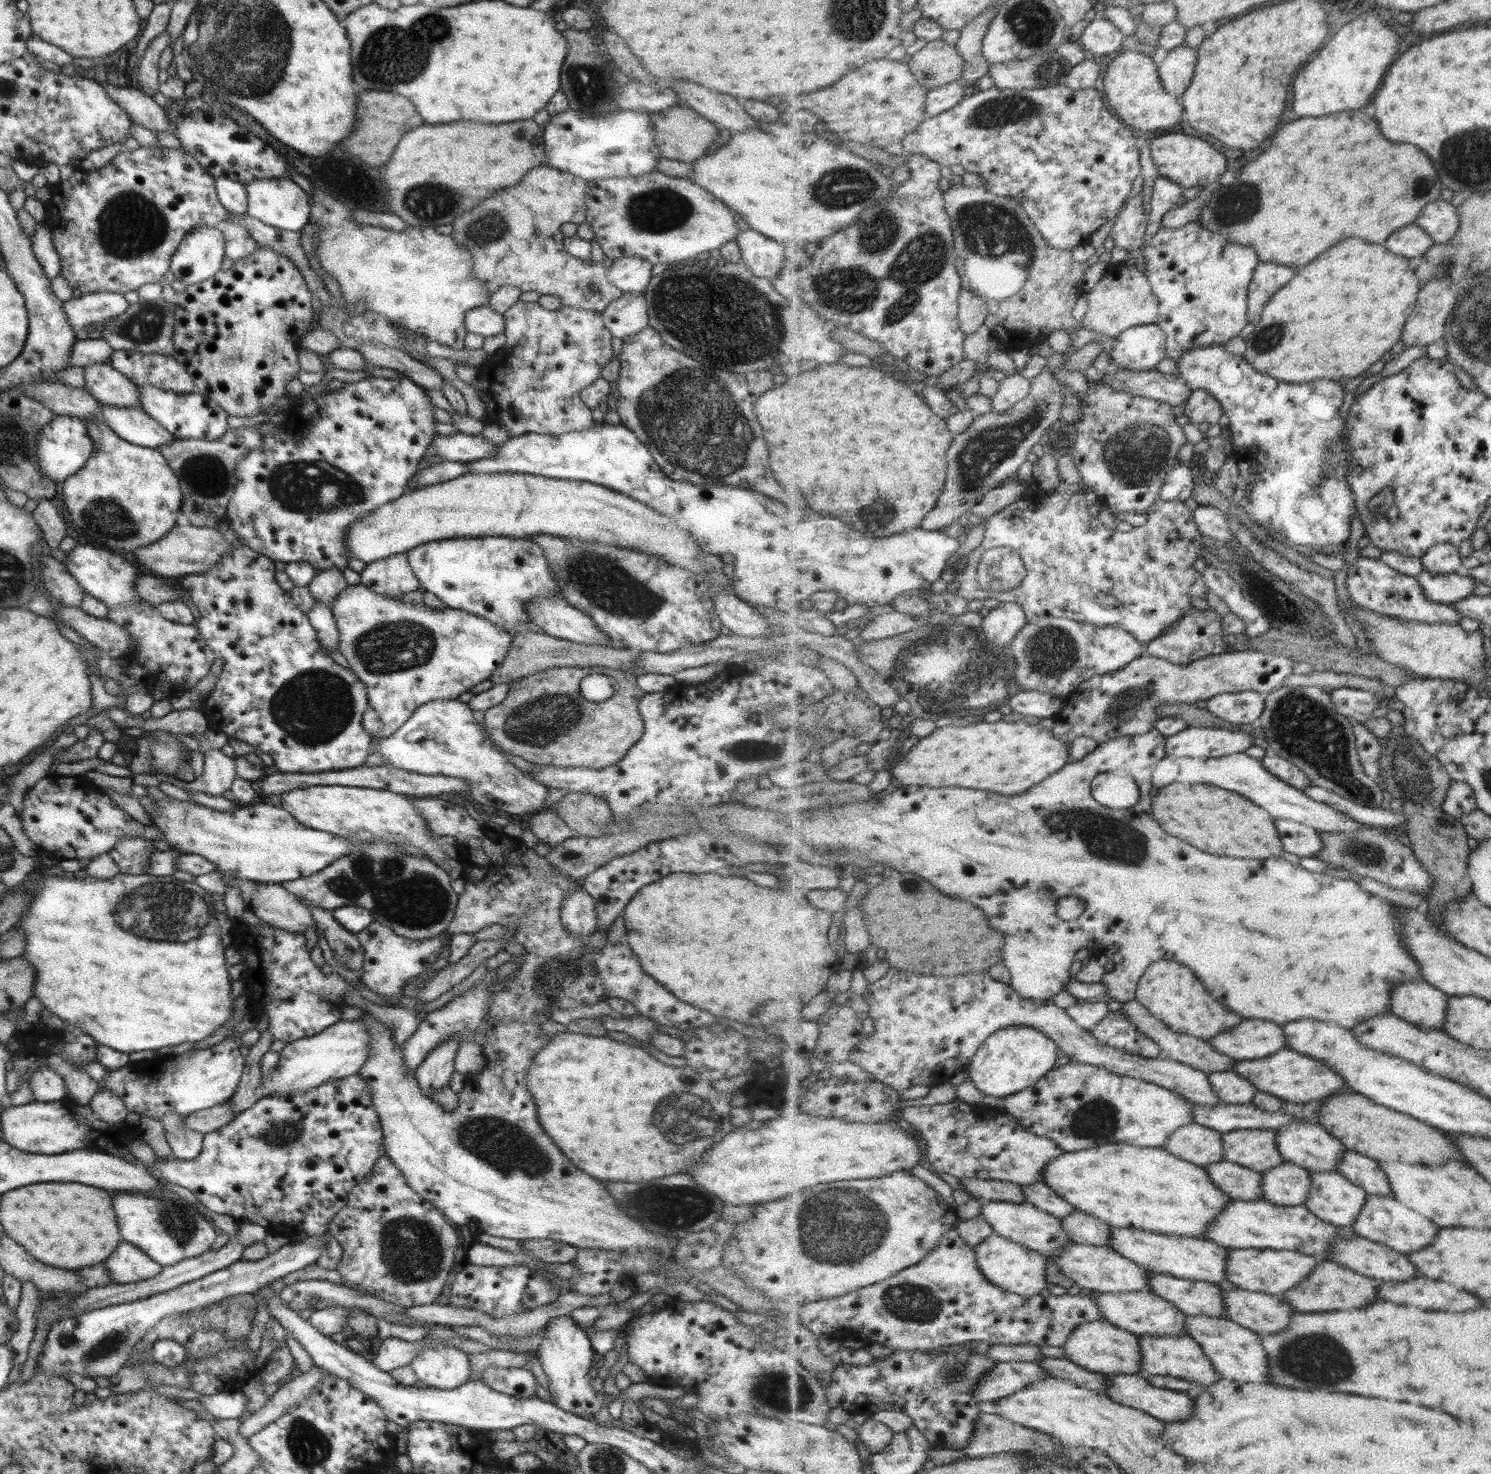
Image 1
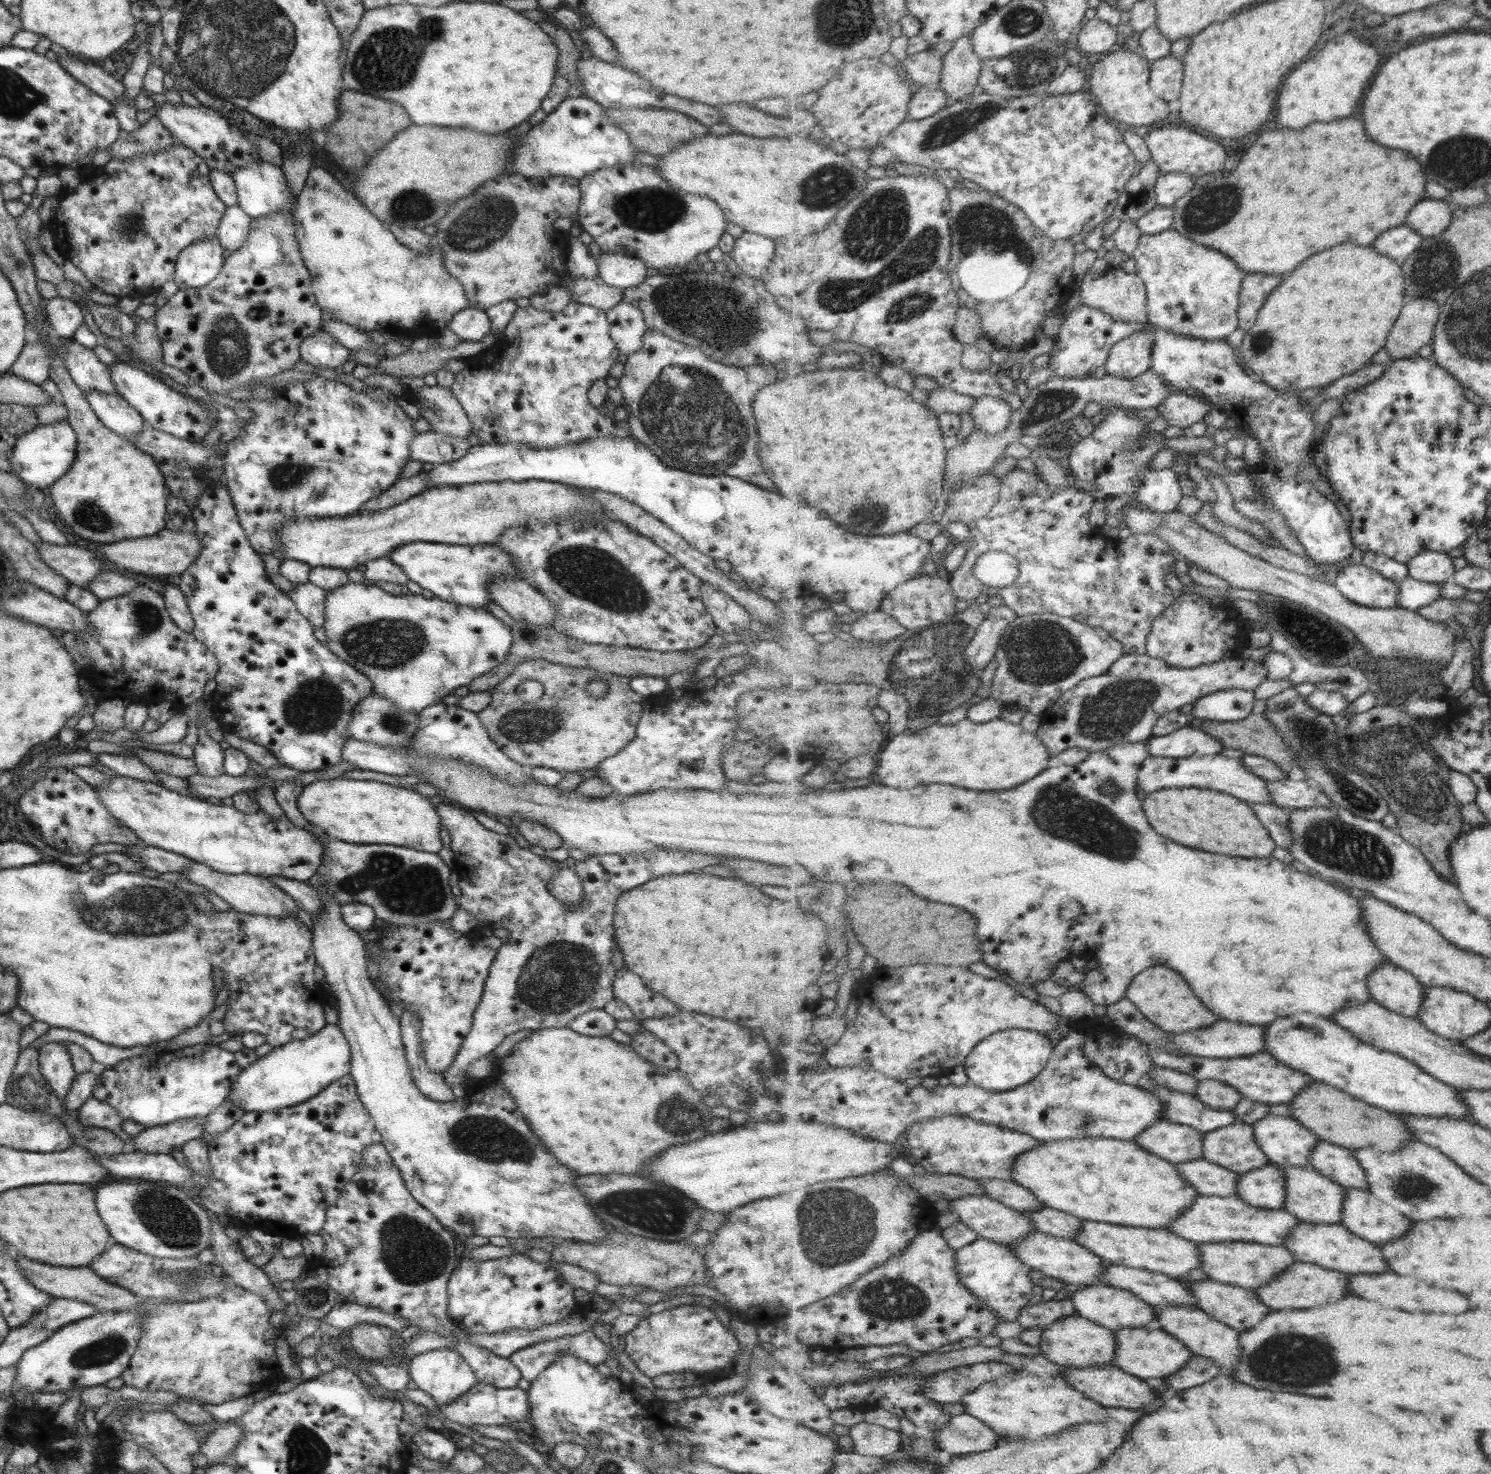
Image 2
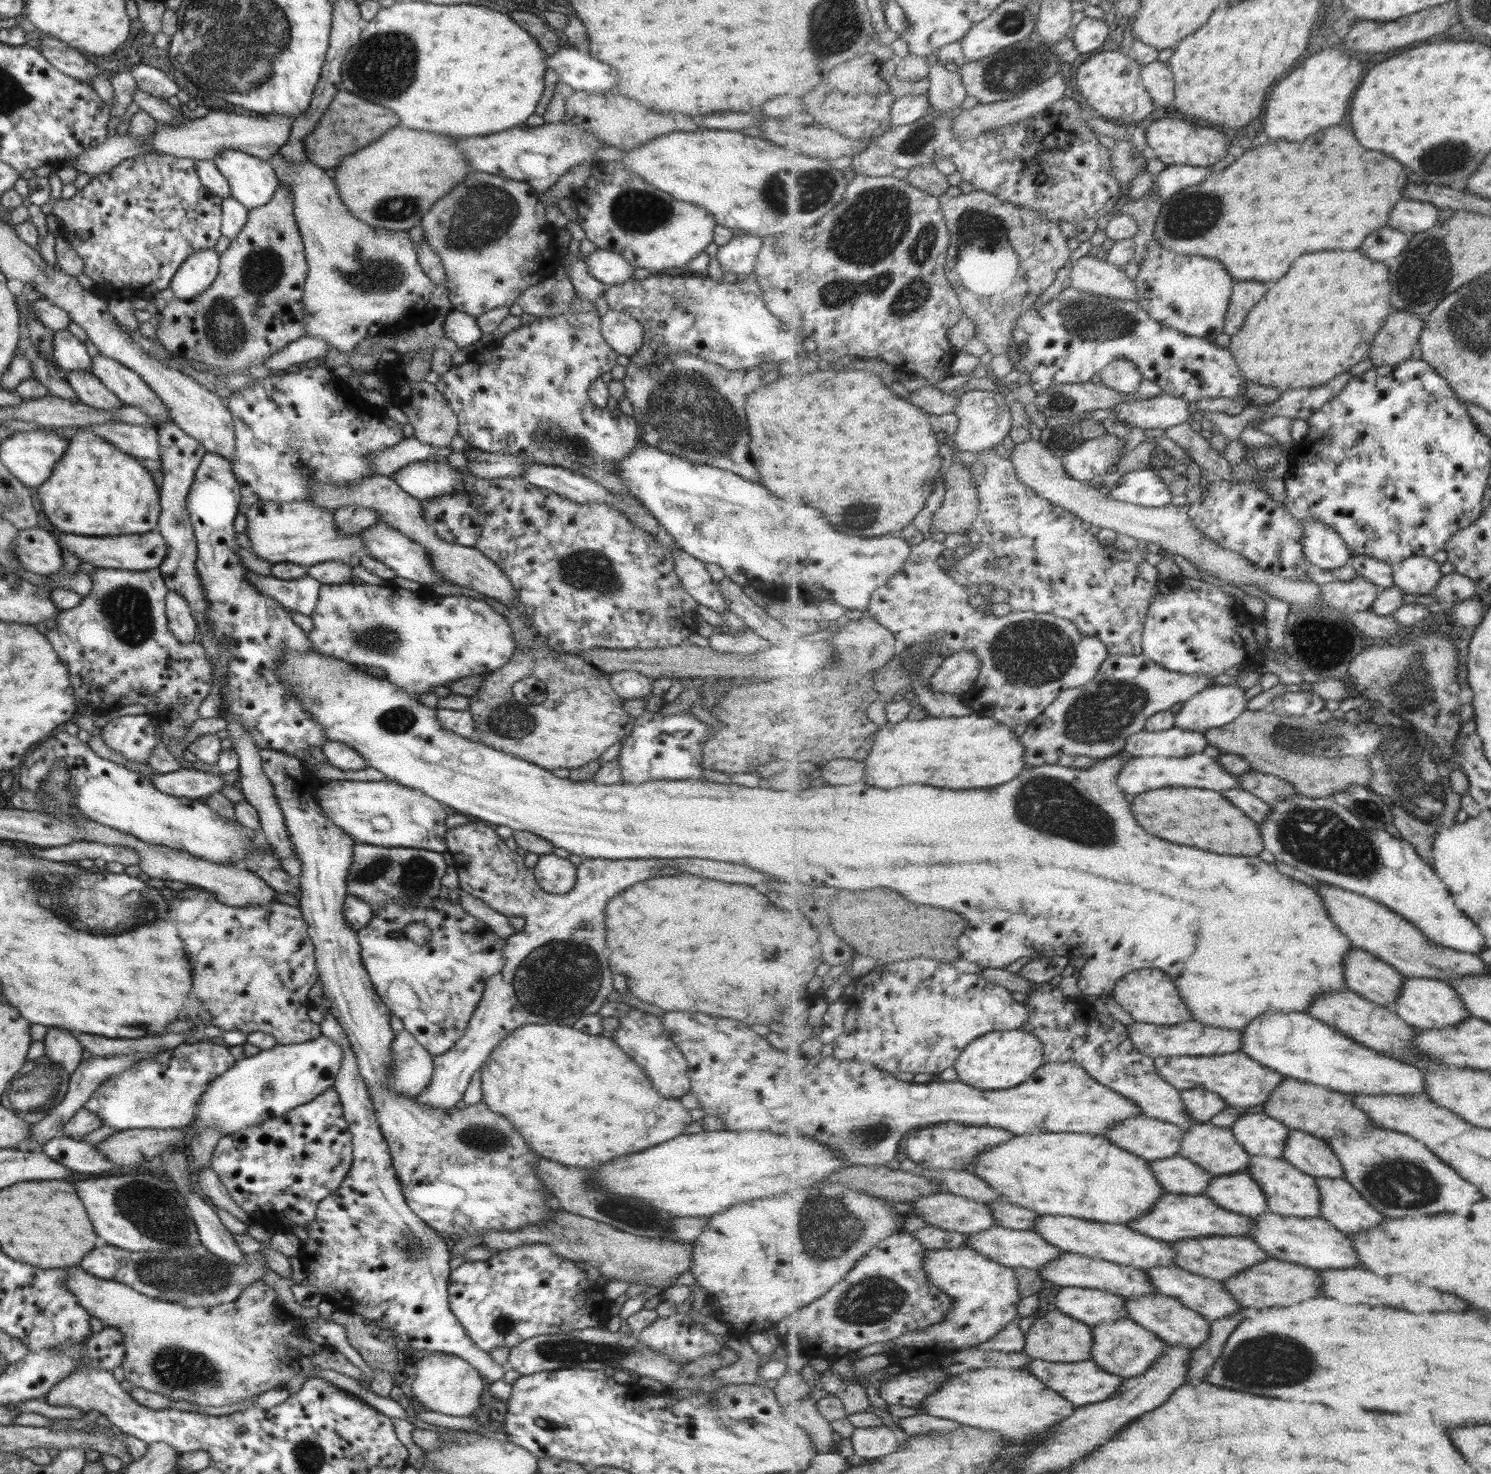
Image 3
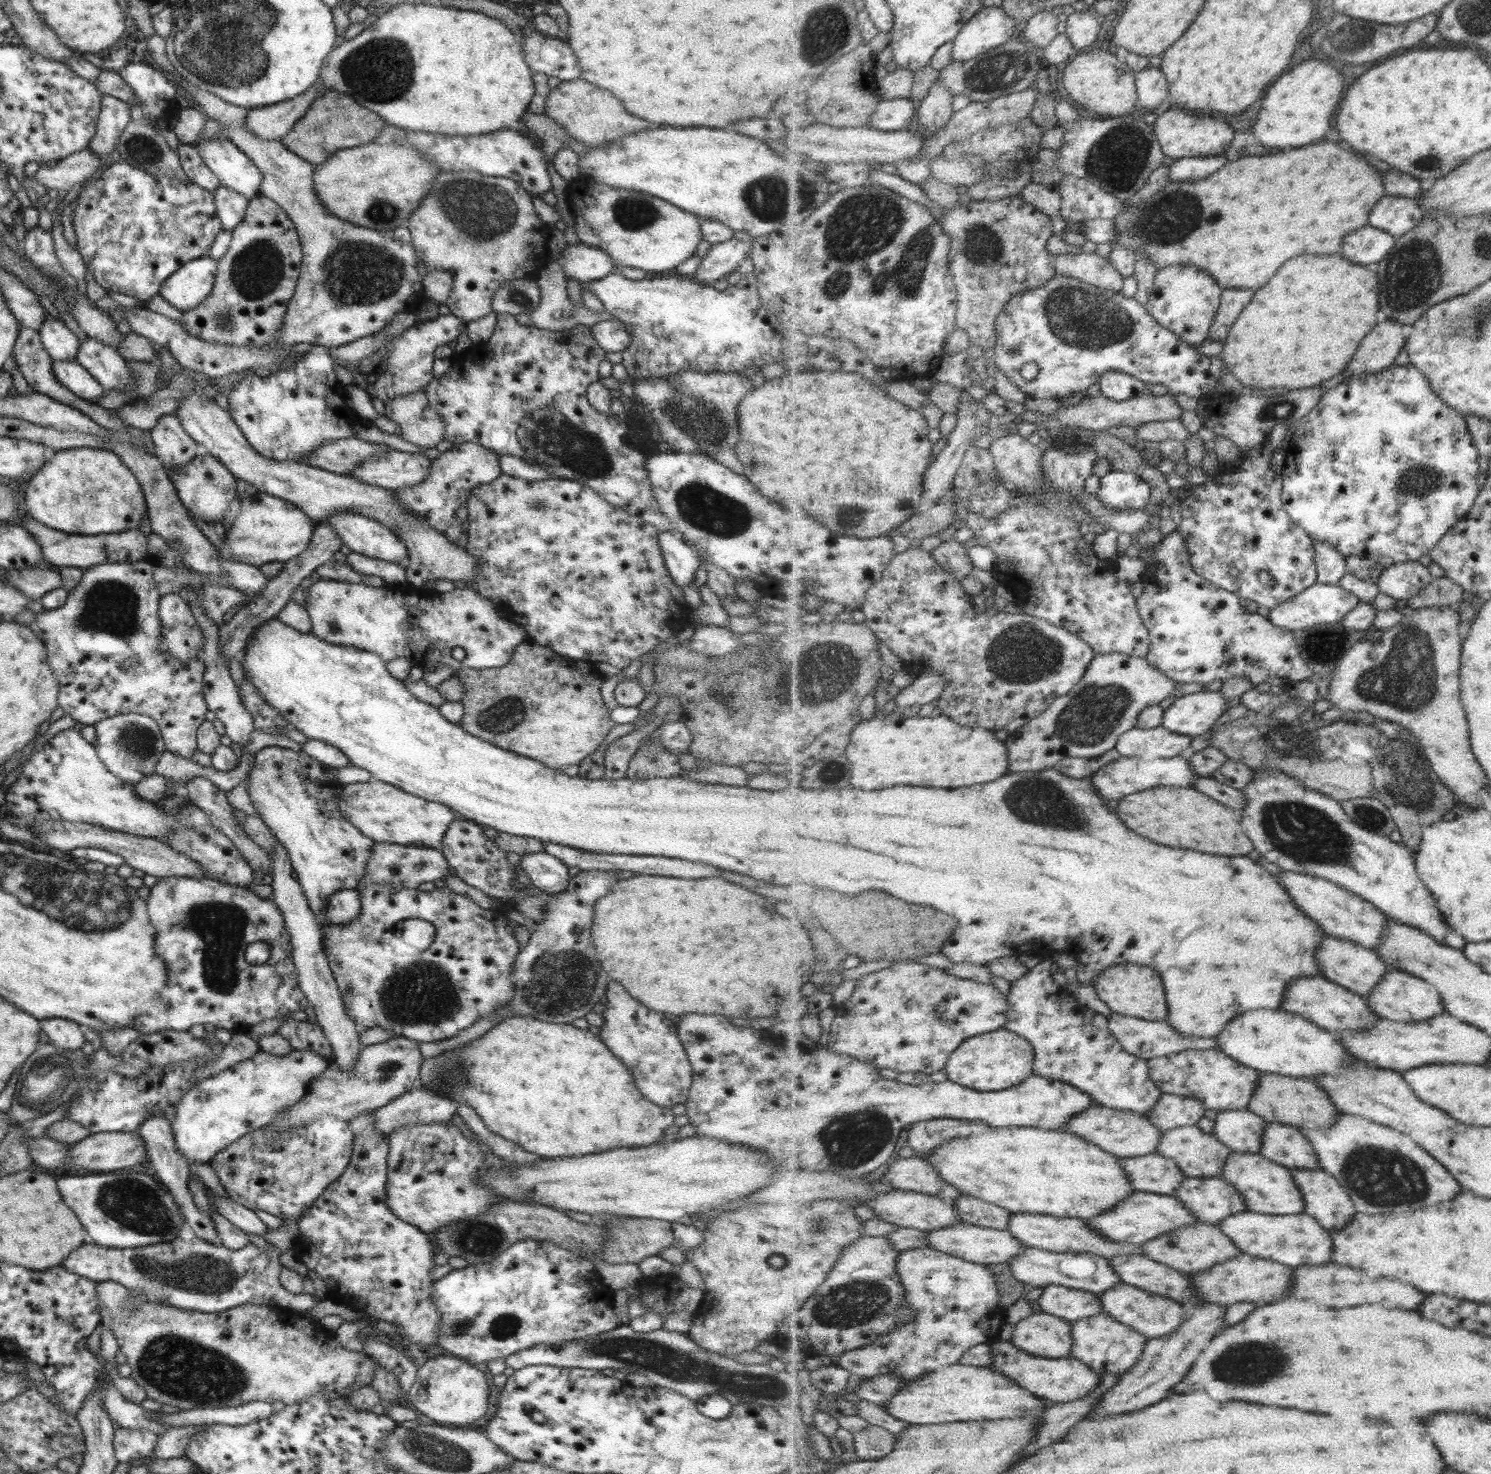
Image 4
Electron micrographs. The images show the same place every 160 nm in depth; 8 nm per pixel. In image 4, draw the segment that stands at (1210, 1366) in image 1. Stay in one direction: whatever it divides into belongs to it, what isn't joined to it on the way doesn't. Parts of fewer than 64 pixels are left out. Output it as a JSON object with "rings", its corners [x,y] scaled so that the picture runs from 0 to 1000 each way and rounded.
{"rings":[[[741,890],[724,894],[718,898],[720,908],[718,920],[723,921],[725,924],[728,924],[733,929],[739,933],[752,933],[757,929],[760,929],[763,923],[766,921],[769,910],[771,909],[769,906],[765,905],[753,897],[749,897]]]}

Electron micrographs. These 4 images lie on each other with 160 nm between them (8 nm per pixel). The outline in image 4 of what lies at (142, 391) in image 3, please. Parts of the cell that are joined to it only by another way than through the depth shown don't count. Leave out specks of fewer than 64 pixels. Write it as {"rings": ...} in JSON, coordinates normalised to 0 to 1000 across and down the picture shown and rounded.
{"rings":[[[57,229],[52,233],[50,244],[53,246],[70,265],[76,264],[82,266],[86,261],[89,258],[87,256],[88,251],[81,241],[73,234],[64,231],[61,229]]]}

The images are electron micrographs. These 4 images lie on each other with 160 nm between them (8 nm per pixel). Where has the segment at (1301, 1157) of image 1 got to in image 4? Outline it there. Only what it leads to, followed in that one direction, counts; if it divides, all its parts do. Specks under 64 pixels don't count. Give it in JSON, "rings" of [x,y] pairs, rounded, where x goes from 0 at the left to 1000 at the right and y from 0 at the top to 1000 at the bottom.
{"rings":[[[837,752],[819,754],[815,758],[815,771],[827,781],[846,783],[850,760]]]}

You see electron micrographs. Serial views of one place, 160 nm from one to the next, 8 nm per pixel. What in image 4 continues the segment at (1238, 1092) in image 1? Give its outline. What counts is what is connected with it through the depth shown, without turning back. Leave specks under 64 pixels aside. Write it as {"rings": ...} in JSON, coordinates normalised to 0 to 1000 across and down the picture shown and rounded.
{"rings":[[[783,742],[779,742],[774,752],[768,757],[770,757],[775,765],[780,767],[803,763],[804,760],[807,760],[810,753],[808,748],[802,745]]]}

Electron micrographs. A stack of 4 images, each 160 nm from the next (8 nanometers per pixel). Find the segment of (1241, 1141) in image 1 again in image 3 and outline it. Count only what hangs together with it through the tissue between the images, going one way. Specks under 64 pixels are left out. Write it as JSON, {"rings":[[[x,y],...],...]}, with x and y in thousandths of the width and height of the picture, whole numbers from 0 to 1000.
{"rings":[[[812,761],[795,767],[791,784],[815,798],[835,794],[840,784],[828,773],[826,765],[815,764]]]}

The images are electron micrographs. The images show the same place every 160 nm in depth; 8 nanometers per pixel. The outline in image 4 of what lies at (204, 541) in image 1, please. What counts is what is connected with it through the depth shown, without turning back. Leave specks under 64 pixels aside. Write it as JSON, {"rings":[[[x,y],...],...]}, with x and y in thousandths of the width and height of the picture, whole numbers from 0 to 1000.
{"rings":[[[19,351],[15,351],[14,358],[17,360],[24,369],[30,381],[37,385],[50,385],[55,387],[59,384],[70,382],[87,382],[99,379],[97,370],[99,362],[94,362],[92,358],[74,362],[64,362],[61,364],[44,362],[36,360]]]}

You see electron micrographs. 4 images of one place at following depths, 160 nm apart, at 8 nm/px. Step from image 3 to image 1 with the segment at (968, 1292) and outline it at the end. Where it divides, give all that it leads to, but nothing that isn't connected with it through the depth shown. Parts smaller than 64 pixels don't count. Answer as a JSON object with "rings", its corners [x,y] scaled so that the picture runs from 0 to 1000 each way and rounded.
{"rings":[[[666,836],[663,840],[657,843],[654,846],[655,850],[655,855],[658,863],[666,870],[667,872],[673,874],[675,877],[680,877],[685,879],[691,880],[697,879],[700,874],[704,872],[702,866],[702,860],[704,858],[704,853],[698,851],[696,848],[691,848],[691,846],[685,845],[682,843],[679,843],[677,840],[670,839]]]}

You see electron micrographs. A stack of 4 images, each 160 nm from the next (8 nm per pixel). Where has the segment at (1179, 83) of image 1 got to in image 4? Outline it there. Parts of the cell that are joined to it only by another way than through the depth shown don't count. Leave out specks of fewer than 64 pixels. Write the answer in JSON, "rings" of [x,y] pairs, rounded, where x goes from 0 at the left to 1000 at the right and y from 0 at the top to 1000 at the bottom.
{"rings":[[[769,45],[762,51],[762,60],[765,72],[769,73],[781,73],[785,71],[785,61],[782,50],[778,46]]]}

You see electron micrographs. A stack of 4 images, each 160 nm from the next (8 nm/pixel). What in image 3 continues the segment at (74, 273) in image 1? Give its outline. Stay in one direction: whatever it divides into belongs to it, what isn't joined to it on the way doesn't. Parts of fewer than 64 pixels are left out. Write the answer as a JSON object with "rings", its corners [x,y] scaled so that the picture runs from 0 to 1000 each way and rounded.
{"rings":[[[101,104],[85,107],[74,116],[62,120],[46,136],[38,134],[34,146],[40,149],[40,158],[56,176],[55,185],[78,202],[97,203],[111,197],[120,180],[130,171],[144,168],[148,161],[148,134],[135,126],[129,109]]]}

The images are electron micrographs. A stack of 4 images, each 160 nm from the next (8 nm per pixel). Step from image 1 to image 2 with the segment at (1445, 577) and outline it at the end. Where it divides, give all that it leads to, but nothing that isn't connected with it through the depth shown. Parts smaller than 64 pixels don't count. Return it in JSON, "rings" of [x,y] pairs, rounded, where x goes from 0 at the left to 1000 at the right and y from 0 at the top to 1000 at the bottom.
{"rings":[[[945,391],[938,395],[938,397],[938,410],[940,413],[950,415],[960,408],[966,406],[966,396],[965,395],[953,395]]]}

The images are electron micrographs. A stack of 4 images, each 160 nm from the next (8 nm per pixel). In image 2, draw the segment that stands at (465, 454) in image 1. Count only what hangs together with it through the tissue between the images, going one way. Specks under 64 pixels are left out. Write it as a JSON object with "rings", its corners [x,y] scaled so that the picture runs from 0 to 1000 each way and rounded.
{"rings":[[[286,292],[279,294],[274,302],[274,312],[280,312],[285,315],[297,315],[309,311],[315,304],[313,298]]]}

